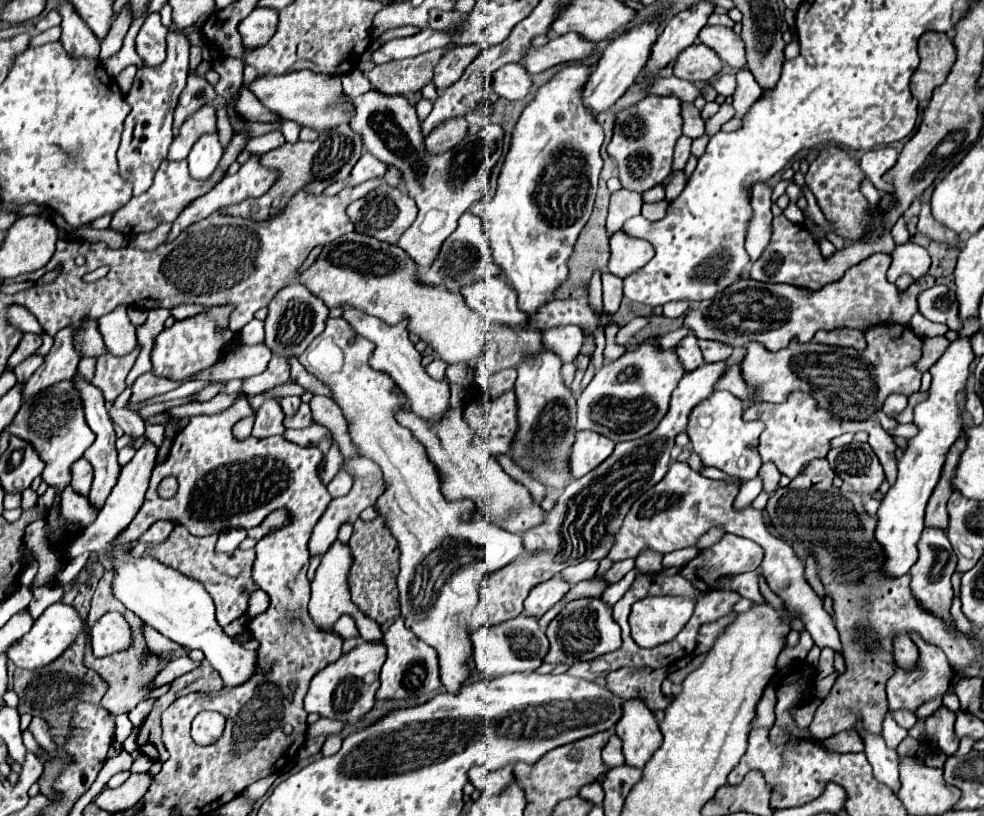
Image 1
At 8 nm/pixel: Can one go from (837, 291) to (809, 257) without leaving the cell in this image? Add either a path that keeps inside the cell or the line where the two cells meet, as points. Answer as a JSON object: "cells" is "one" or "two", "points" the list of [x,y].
{"cells":"two","points":[[761,282],[791,284],[810,292],[817,292],[826,284],[841,280],[841,277],[844,277],[849,267],[855,266],[877,253]]}

